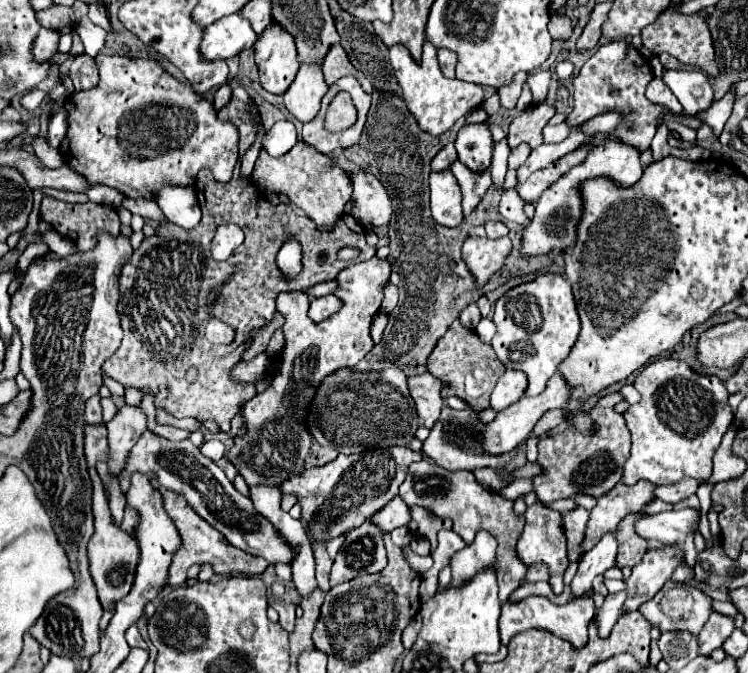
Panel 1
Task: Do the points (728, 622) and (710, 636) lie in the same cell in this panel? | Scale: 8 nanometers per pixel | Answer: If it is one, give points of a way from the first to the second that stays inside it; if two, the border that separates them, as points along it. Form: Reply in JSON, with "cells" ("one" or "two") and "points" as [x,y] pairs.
{"cells":"one","points":[[716,625]]}

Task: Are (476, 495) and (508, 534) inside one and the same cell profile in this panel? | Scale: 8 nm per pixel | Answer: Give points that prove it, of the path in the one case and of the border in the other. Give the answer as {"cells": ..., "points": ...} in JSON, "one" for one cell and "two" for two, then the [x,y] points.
{"cells":"one","points":[[494,521]]}

